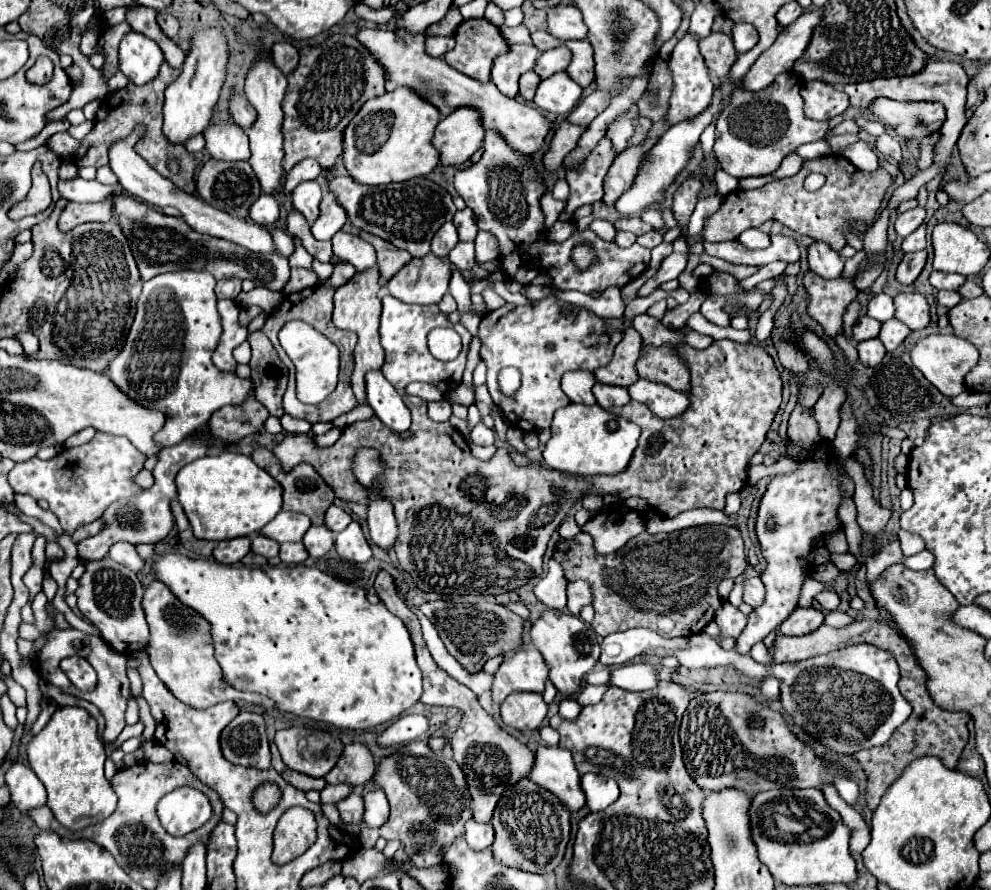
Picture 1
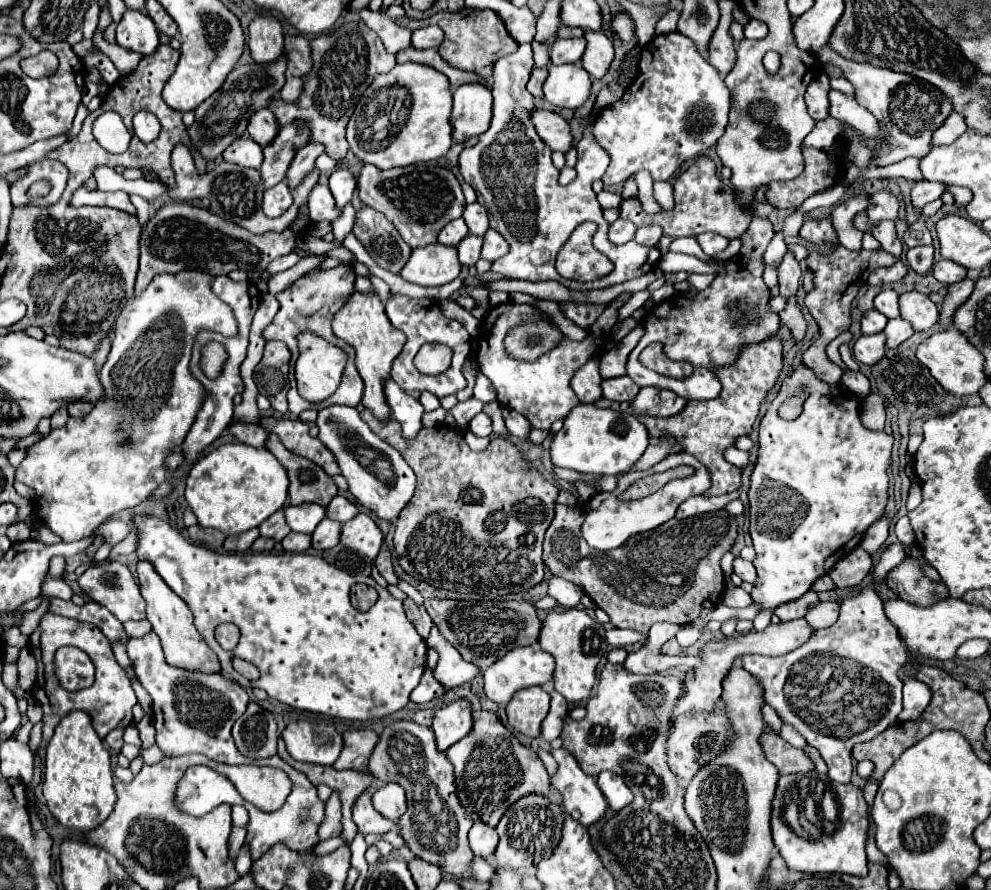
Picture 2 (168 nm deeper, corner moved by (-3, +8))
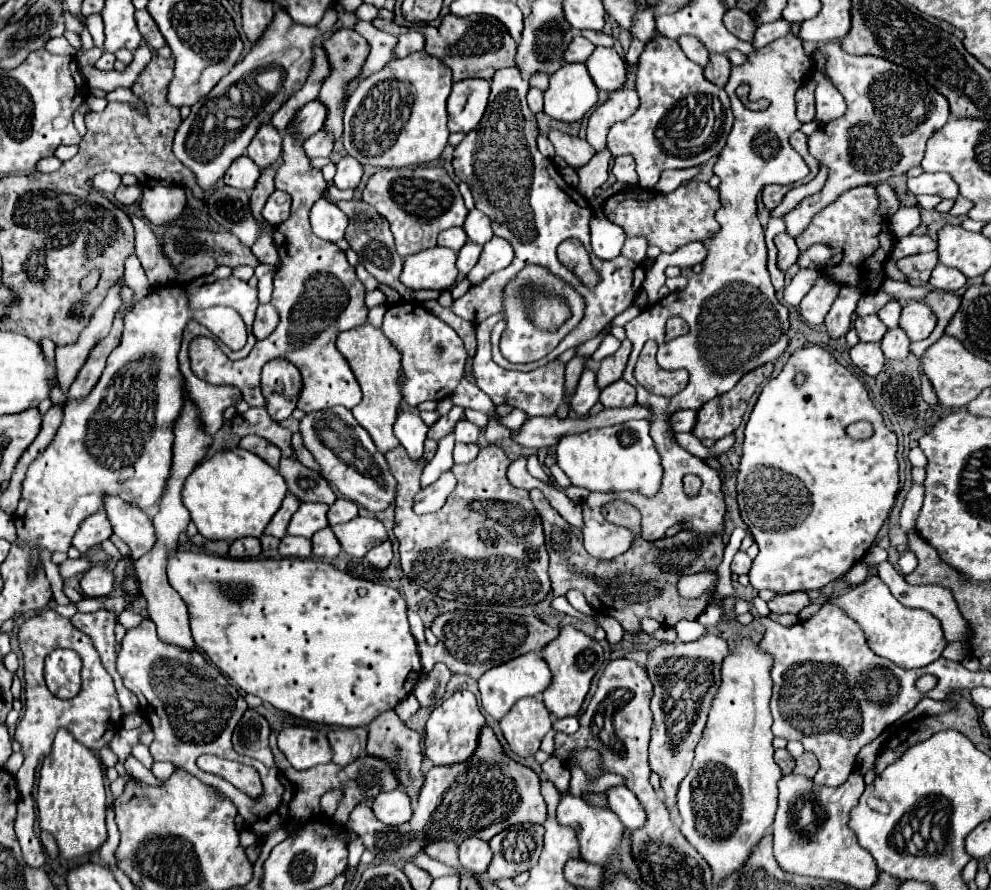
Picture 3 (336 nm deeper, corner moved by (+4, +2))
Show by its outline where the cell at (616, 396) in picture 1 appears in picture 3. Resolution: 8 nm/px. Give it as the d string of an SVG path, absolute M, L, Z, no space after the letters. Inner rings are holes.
M618 380L606 386L600 394L600 402L604 408L620 408L620 406L630 406L636 402L636 390L626 382Z

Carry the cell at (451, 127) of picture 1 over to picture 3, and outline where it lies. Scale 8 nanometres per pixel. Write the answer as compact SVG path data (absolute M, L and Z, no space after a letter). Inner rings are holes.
M470 78L456 82L448 96L448 128L450 132L468 134L480 122L488 102L490 82Z

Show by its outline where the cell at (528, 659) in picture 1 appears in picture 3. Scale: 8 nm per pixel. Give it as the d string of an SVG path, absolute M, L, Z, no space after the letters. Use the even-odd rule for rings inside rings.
M530 652L530 654L524 654L516 660L508 660L496 668L490 668L480 680L478 680L478 688L480 688L480 696L482 696L482 706L484 710L500 720L520 698L526 698L526 696L536 696L536 694L542 694L548 684L550 684L550 670L548 670L548 664L542 660L542 656L538 652Z

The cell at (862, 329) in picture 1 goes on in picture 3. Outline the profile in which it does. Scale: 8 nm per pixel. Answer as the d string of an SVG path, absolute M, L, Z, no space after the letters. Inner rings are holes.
M878 316L856 318L854 328L856 328L856 332L858 332L858 336L860 336L862 342L880 342L882 336L884 336L886 330L888 330Z

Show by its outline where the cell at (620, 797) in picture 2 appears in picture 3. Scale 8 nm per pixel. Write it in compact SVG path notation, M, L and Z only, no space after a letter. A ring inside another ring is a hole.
M612 786L606 790L606 796L608 796L608 808L616 812L616 816L628 830L640 828L644 824L644 810L638 798L632 792L628 792L626 786Z

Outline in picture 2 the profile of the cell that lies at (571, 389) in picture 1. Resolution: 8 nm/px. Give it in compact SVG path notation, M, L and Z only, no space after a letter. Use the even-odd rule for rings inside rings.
M591 358L587 364L583 364L573 380L571 388L577 394L579 402L593 404L601 398L601 376L599 376L599 358Z

